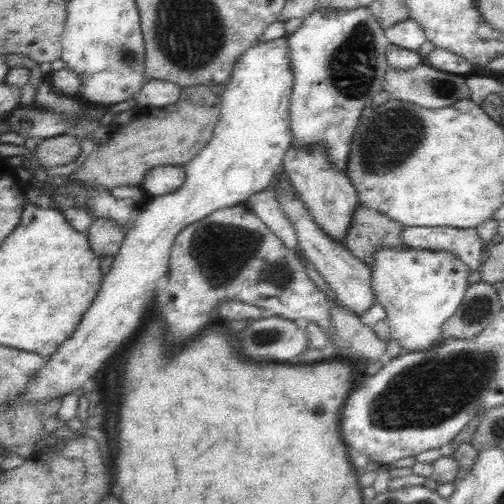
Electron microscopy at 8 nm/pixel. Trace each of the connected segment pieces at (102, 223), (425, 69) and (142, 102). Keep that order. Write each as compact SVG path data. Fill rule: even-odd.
M95 220L87 230L88 247L97 258L113 256L119 252L126 236L124 229L120 229L111 220Z
M418 64L416 68L410 70L394 70L389 66L386 70L383 90L387 90L392 99L411 102L422 108L431 108L432 110L450 106L458 100L471 98L470 87L466 85L465 76L442 72L427 64Z
M148 78L142 90L134 96L138 107L168 106L180 98L181 86L164 79Z

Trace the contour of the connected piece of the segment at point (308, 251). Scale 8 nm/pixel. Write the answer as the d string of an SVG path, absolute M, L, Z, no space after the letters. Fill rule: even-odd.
M284 174L272 182L270 187L276 203L280 205L280 210L286 213L286 219L296 230L297 246L304 253L308 262L322 276L326 284L334 291L338 300L344 307L356 315L366 312L372 304L376 304L373 297L373 290L370 290L370 269L368 263L356 258L338 240L329 236L316 221L312 220L306 204L298 195L296 188L290 183L289 177Z

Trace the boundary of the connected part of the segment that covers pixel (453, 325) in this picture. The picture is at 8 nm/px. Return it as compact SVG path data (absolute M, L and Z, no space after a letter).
M482 281L470 284L464 297L458 311L442 325L444 339L474 338L490 326L503 308L499 291L491 284Z

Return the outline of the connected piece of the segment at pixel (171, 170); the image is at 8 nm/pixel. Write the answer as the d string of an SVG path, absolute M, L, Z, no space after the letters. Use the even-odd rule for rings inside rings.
M158 166L145 175L140 184L150 198L165 196L182 189L186 183L186 171L183 166Z

